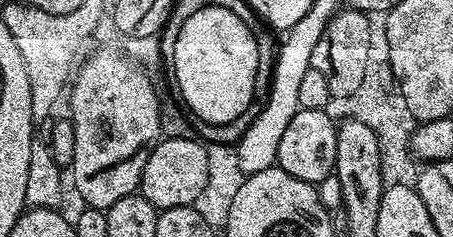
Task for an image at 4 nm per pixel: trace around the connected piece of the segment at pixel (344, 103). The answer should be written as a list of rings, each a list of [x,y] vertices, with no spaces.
[[[371,72],[363,76],[363,84],[359,84],[358,90],[351,92],[351,96],[333,97],[330,100],[327,113],[334,120],[346,118],[363,120],[363,124],[367,124],[371,132],[375,132],[381,149],[381,182],[387,187],[400,182],[408,183],[414,177],[415,162],[409,149],[409,139],[412,138],[413,131],[417,129],[419,123],[411,116],[411,108],[407,108],[407,100],[403,100],[401,91],[391,81],[390,75],[385,74]]]

